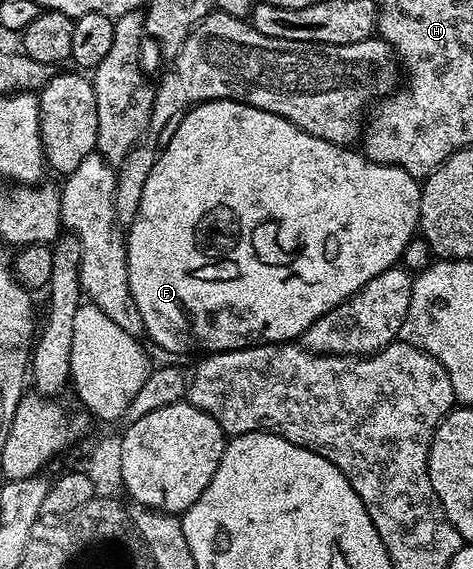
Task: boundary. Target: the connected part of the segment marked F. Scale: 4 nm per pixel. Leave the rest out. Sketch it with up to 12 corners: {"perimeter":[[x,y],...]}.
{"perimeter":[[204,101],[126,233],[168,353],[292,343],[421,182]]}

